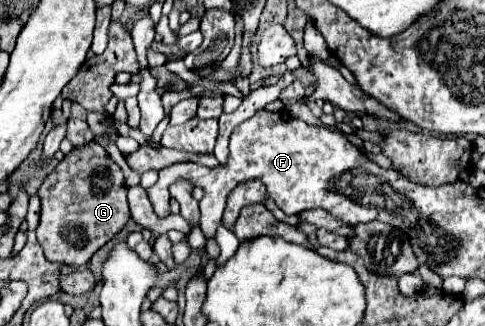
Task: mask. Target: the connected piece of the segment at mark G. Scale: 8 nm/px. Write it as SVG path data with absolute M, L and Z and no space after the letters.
M97 141L71 149L71 153L47 175L37 195L41 199L37 239L45 257L53 263L71 267L85 265L91 255L113 239L131 219L123 171Z

